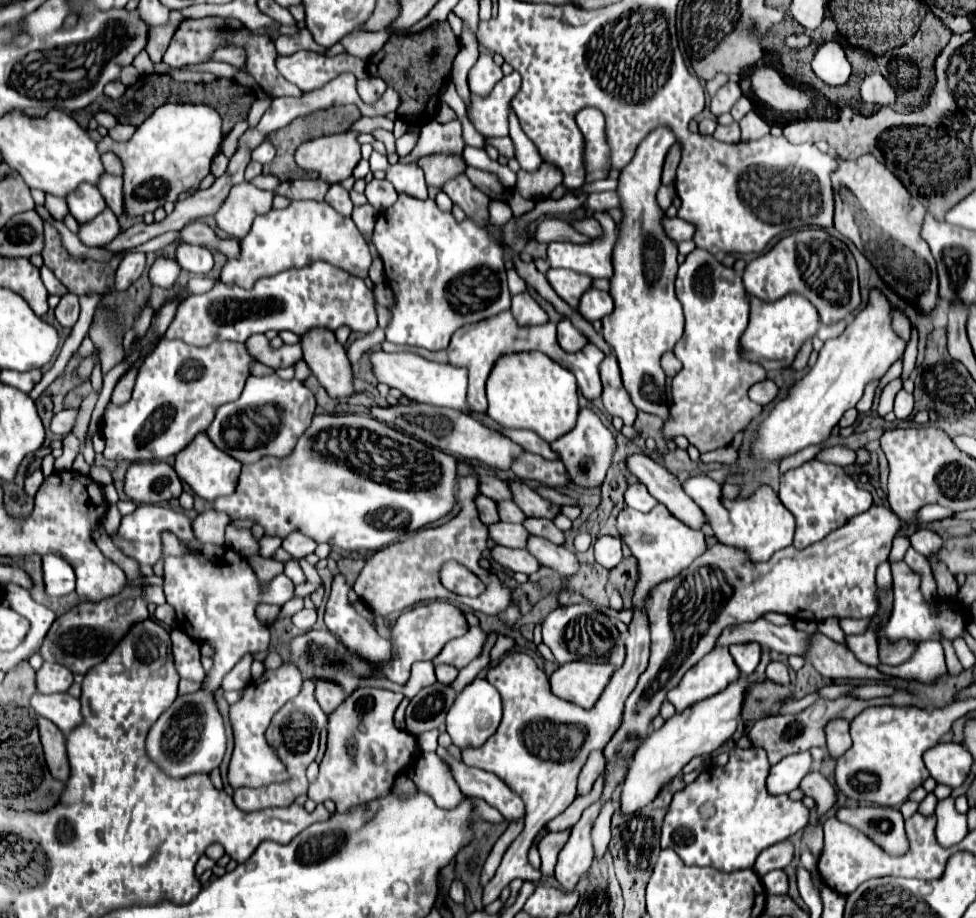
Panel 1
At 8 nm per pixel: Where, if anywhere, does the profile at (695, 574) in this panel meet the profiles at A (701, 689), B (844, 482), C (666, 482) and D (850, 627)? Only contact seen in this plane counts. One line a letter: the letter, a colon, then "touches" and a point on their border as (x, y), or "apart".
A: touches (687, 671)
B: touches (830, 533)
C: apart
D: touches (855, 619)

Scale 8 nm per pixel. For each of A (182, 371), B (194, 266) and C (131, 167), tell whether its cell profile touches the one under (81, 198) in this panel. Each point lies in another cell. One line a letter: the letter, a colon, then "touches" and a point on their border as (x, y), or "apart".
A: apart
B: apart
C: apart

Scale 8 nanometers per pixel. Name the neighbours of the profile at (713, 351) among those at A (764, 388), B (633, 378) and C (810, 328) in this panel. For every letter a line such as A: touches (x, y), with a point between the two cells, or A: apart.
A: touches (749, 396)
B: touches (681, 307)
C: touches (740, 341)

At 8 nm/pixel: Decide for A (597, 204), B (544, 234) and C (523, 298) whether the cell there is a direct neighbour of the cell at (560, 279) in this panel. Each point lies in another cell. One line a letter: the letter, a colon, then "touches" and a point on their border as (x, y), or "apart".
A: apart
B: apart
C: apart

